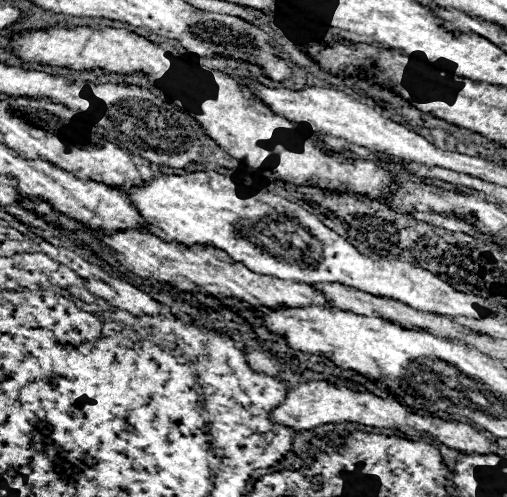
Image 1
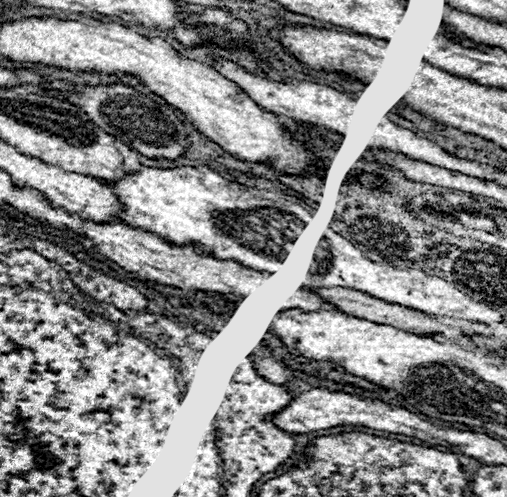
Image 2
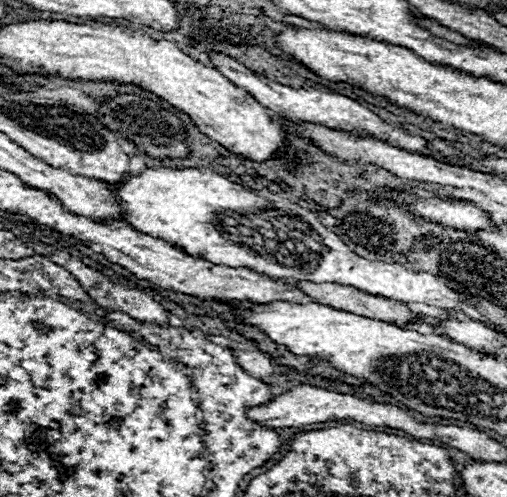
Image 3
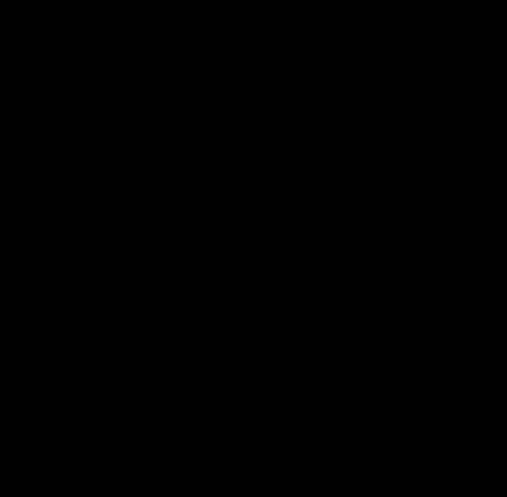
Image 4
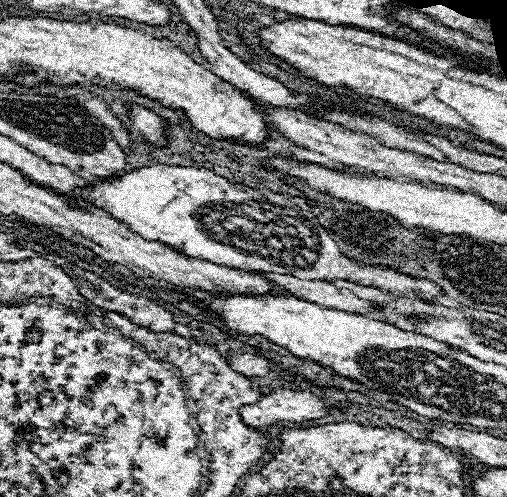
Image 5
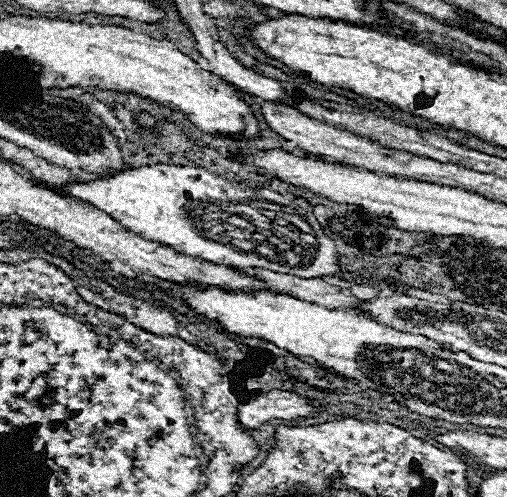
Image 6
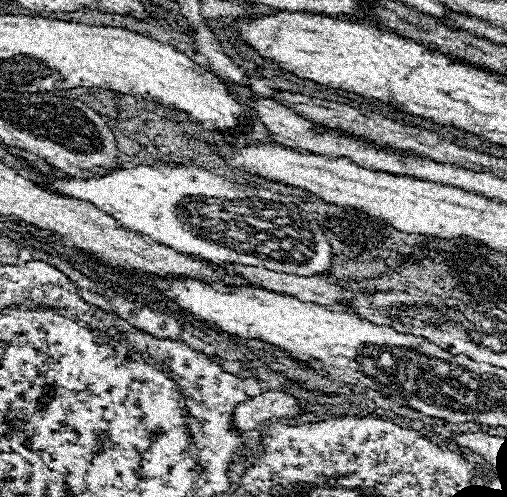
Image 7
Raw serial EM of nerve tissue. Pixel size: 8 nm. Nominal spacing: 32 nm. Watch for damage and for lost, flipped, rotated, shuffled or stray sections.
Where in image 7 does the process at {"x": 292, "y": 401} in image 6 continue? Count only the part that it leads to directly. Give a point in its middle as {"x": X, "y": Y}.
{"x": 270, "y": 405}

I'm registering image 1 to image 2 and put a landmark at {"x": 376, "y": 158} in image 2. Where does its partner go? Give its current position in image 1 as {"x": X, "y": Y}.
{"x": 367, "y": 154}

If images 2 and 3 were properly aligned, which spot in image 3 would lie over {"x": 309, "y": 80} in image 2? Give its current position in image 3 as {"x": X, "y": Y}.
{"x": 322, "y": 87}

